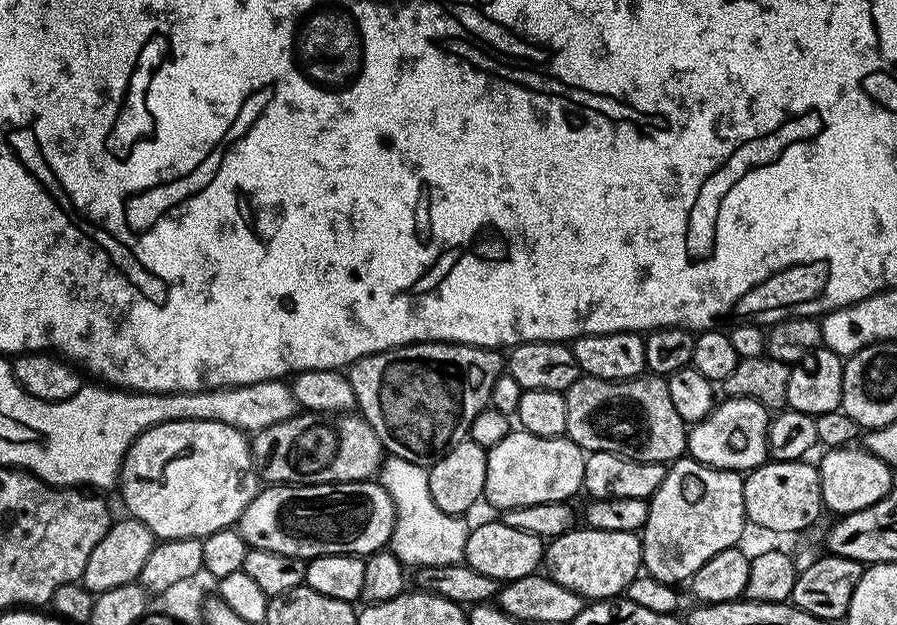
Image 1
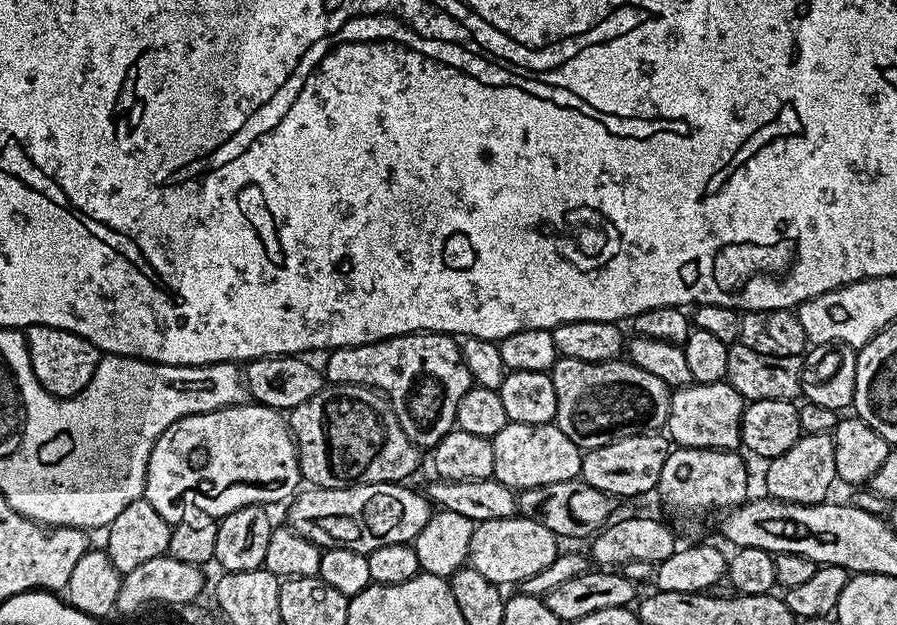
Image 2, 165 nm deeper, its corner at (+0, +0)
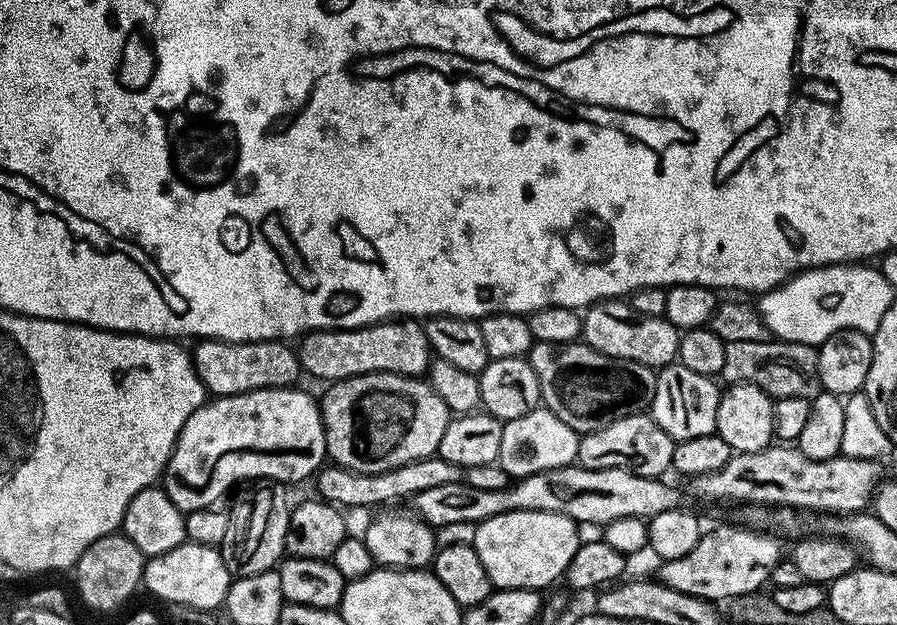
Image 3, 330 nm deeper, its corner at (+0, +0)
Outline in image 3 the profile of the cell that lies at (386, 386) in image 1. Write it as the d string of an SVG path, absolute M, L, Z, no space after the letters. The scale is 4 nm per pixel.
M393 318L379 324L369 324L367 328L323 328L317 332L305 332L298 340L300 367L316 380L335 382L351 376L361 376L371 372L393 372L399 376L423 377L430 363L428 339L424 324L416 318Z

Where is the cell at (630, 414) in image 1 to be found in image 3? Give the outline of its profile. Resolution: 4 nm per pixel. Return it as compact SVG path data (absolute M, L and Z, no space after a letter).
M535 342L526 359L538 374L543 407L578 434L597 432L618 418L639 416L651 409L657 373L644 364L615 360L583 342Z

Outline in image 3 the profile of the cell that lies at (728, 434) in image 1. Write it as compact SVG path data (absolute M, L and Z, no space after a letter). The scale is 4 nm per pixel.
M678 362L667 364L659 369L656 378L650 409L652 421L662 426L662 430L666 430L666 434L670 434L677 442L713 435L722 391L721 385L718 386L716 383L713 377L694 374L694 370L686 370L686 366Z

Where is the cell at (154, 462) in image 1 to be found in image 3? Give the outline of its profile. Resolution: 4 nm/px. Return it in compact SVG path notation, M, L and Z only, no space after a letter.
M300 386L291 388L263 388L237 396L209 399L182 426L176 446L162 473L164 493L185 514L211 508L235 486L239 480L251 482L279 482L292 486L295 480L315 477L325 463L326 434L320 417L317 397L303 392Z

